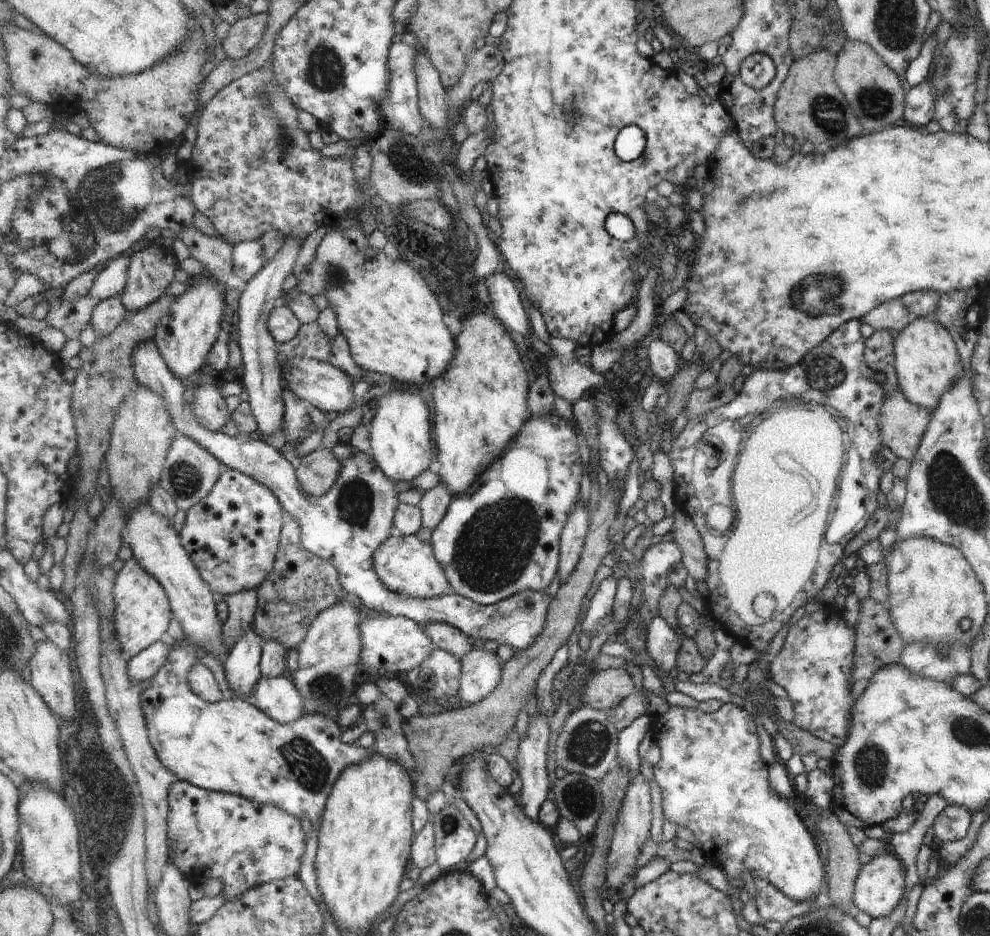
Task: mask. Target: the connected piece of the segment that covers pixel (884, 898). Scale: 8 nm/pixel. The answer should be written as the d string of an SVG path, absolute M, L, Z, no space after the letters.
M889 850L883 854L871 856L869 860L860 864L857 876L853 880L853 904L861 912L865 912L869 918L881 918L891 914L895 906L899 904L899 898L903 894L905 864L903 864Z

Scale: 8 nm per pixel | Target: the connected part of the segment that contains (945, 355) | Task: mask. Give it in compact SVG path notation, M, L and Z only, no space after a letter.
M924 317L913 319L905 328L894 334L893 354L898 390L905 400L929 412L937 406L941 394L949 386L953 386L953 382L957 382L957 378L963 374L950 334L945 327Z

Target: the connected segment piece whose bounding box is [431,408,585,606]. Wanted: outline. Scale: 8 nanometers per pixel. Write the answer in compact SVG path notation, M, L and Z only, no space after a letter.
M553 408L551 414L531 414L519 437L513 440L513 446L533 450L537 456L547 458L549 464L553 464L557 454L565 460L565 482L559 482L565 484L565 490L553 486L551 492L559 498L549 500L547 506L531 504L513 494L501 480L499 459L481 474L471 490L453 497L445 518L432 531L431 544L457 595L491 606L525 590L546 591L558 576L562 533L569 514L579 503L585 471L577 445L577 434L582 434L579 430L575 417L571 421L565 419Z

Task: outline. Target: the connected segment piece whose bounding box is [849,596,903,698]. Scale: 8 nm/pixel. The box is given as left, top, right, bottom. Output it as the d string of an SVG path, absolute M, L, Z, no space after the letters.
M869 596L863 598L858 604L857 622L853 627L855 632L855 640L853 640L853 666L852 680L853 684L850 687L849 694L856 698L865 690L867 680L871 678L871 674L883 666L895 664L899 660L903 642L899 638L899 634L895 632L886 607L873 602Z

